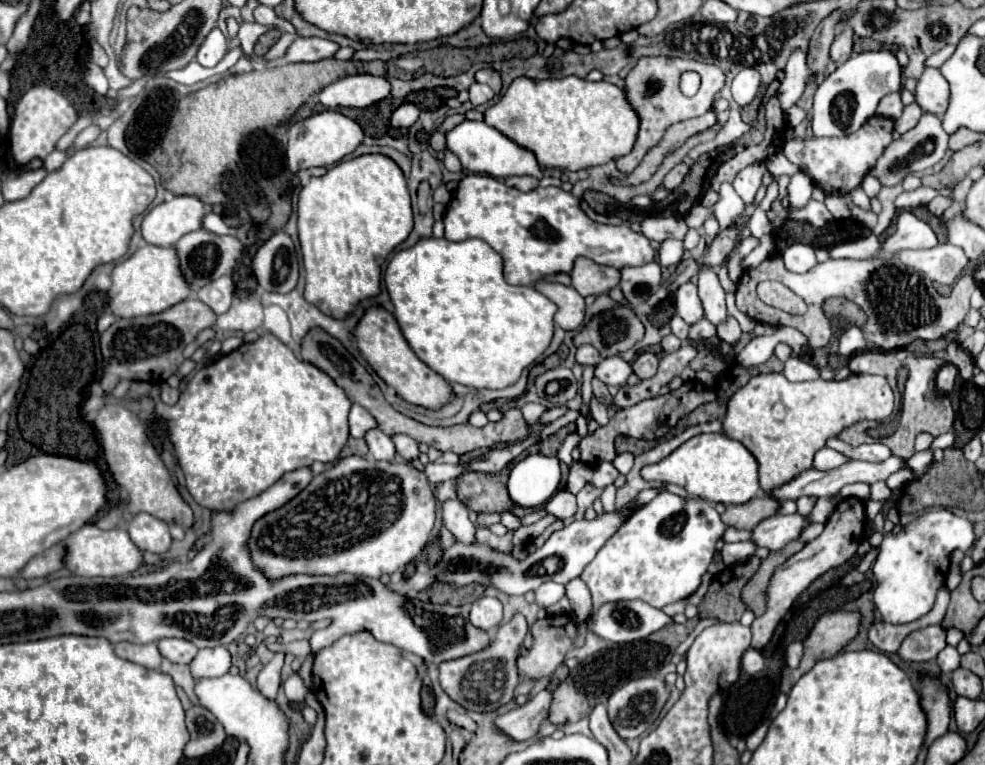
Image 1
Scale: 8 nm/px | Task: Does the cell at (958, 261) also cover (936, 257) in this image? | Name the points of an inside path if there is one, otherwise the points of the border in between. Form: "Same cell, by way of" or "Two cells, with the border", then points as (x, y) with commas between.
Same cell, by way of (947, 259)

